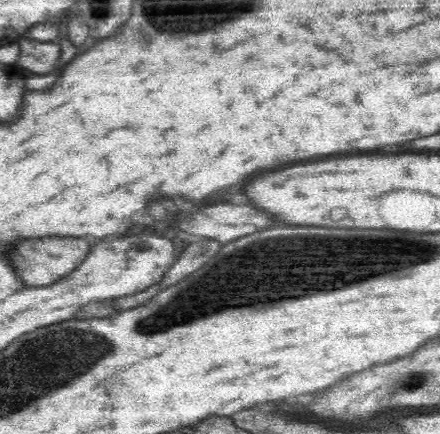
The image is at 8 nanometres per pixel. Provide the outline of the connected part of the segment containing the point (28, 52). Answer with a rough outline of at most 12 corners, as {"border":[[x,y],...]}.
{"border":[[20,38],[17,67],[51,73],[61,57],[58,41]]}

